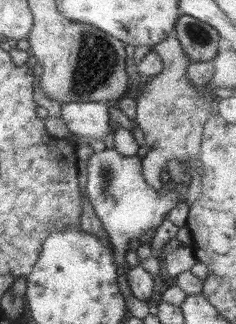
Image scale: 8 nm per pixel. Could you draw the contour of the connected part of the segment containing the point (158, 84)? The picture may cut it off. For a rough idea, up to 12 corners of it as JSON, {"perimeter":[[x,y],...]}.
{"perimeter":[[176,35],[153,47],[162,71],[136,97],[142,175],[199,164],[213,114]]}

